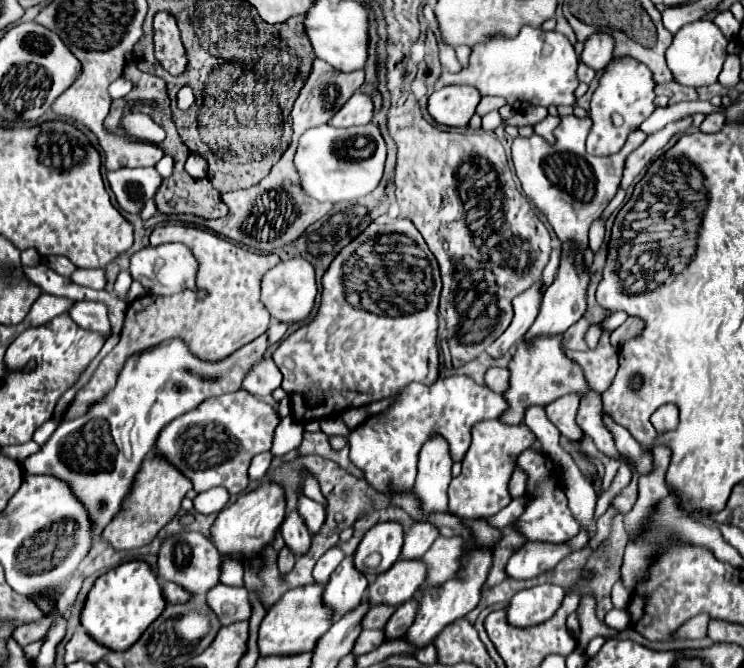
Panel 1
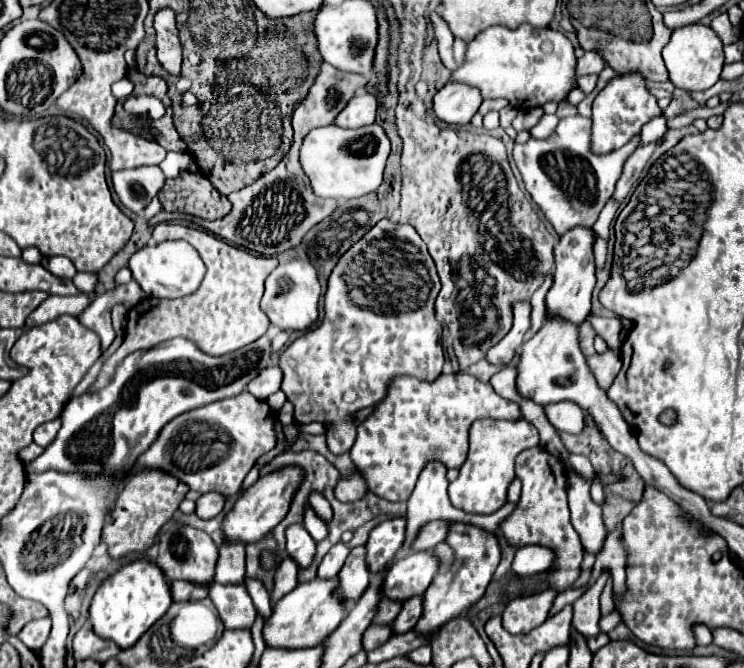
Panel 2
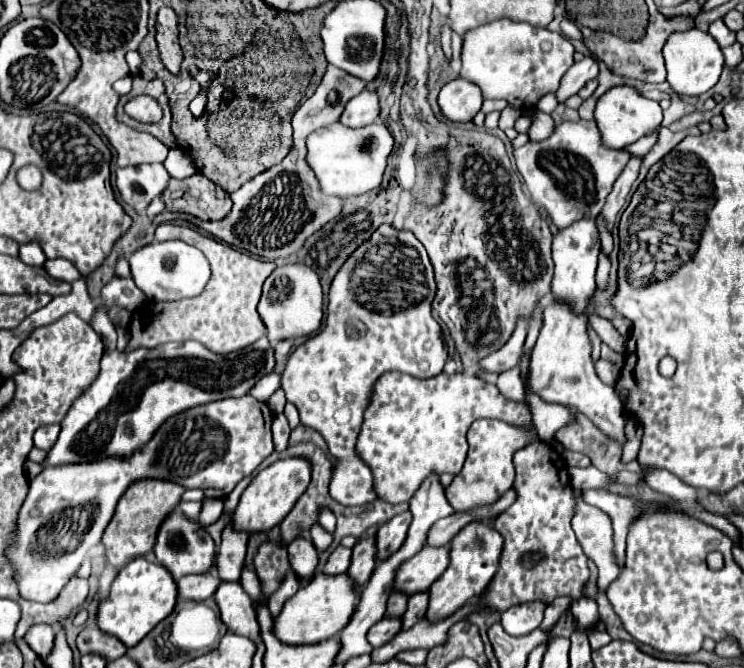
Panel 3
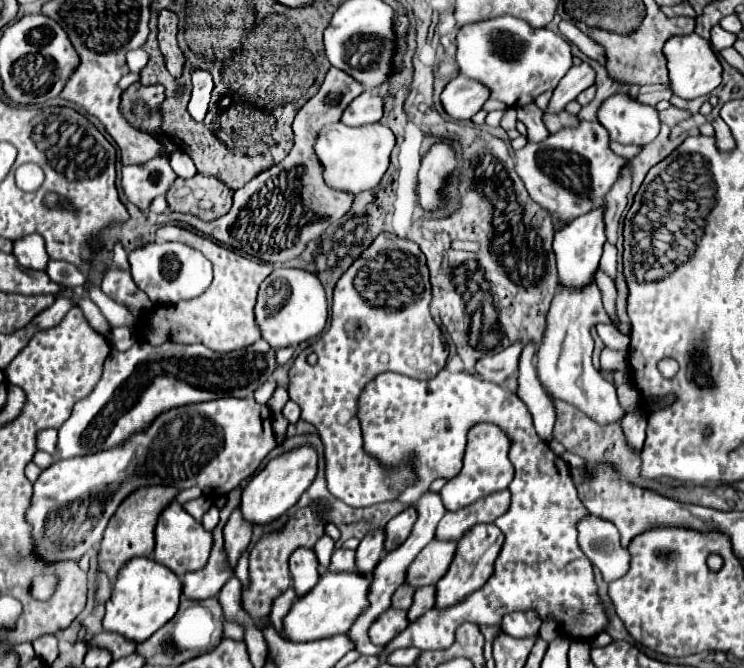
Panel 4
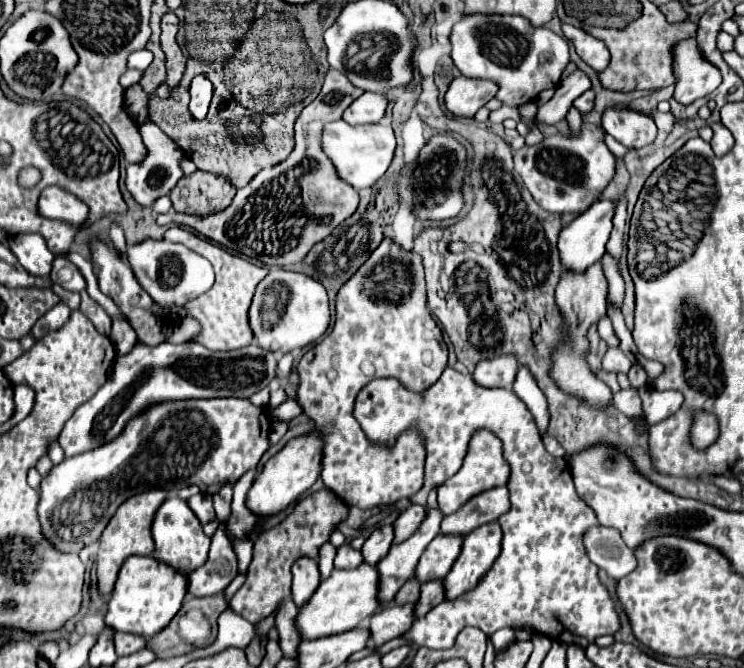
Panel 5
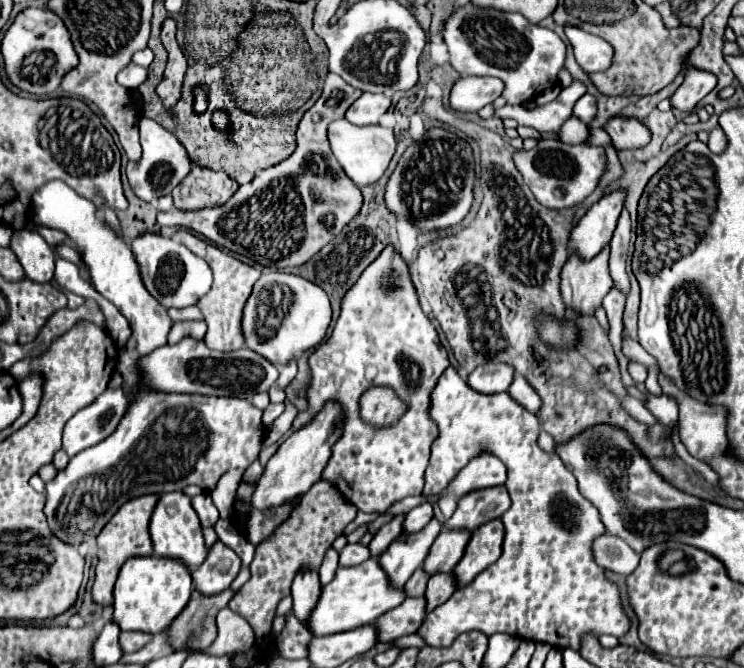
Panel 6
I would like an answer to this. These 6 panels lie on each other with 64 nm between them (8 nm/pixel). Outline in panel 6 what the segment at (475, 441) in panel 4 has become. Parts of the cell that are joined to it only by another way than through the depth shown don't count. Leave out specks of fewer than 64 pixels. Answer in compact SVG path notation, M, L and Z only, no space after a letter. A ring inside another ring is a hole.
M480 452L474 456L458 474L456 478L448 484L448 488L440 494L438 506L448 520L462 496L466 496L472 490L482 490L482 488L492 488L496 484L506 482L506 466L492 454Z

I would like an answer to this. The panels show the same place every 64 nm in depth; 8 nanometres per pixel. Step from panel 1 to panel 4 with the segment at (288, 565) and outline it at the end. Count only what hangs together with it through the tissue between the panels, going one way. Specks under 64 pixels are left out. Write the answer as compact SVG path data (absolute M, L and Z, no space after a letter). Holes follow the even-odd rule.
M290 586L284 594L280 594L276 600L274 600L274 604L272 604L272 612L270 612L270 620L272 620L272 624L280 630L280 620L284 618L284 612L288 612L288 608L292 606L292 600L296 598L296 592L294 592L294 588Z

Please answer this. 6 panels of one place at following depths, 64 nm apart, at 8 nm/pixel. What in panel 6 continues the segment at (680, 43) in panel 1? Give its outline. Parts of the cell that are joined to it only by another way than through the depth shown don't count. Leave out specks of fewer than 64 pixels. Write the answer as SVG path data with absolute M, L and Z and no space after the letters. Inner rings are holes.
M688 56L684 58L686 74L684 74L684 82L678 86L678 90L674 92L674 96L670 98L672 106L676 106L682 112L692 110L710 90L716 88L716 76L712 72L704 72L700 68L692 68L688 66Z

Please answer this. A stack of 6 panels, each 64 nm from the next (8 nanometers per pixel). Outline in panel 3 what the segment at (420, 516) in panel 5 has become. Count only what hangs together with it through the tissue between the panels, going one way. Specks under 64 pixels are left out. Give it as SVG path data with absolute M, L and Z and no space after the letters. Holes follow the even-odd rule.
M404 512L404 514L394 516L392 520L388 520L386 524L382 524L378 528L378 534L376 534L376 560L386 560L388 556L392 556L402 546L402 542L406 540L410 520L412 520L410 512Z

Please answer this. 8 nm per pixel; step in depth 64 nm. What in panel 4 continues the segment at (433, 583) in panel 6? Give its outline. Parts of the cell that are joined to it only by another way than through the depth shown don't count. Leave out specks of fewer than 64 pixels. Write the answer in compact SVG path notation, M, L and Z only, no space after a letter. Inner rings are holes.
M434 586L418 588L414 594L414 602L408 610L408 620L416 622L424 612L428 612L434 606Z

